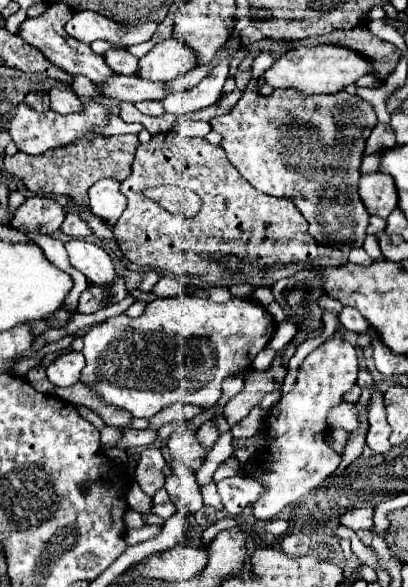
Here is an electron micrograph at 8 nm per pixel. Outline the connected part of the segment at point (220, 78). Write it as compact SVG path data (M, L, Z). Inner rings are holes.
M220 62L208 74L208 78L204 78L198 86L194 86L190 90L184 90L184 92L178 92L178 94L166 96L162 100L164 110L182 116L182 114L198 112L202 108L212 106L218 100L218 96L222 92L222 86L224 86L224 82L228 78L228 66L230 66L230 62Z

